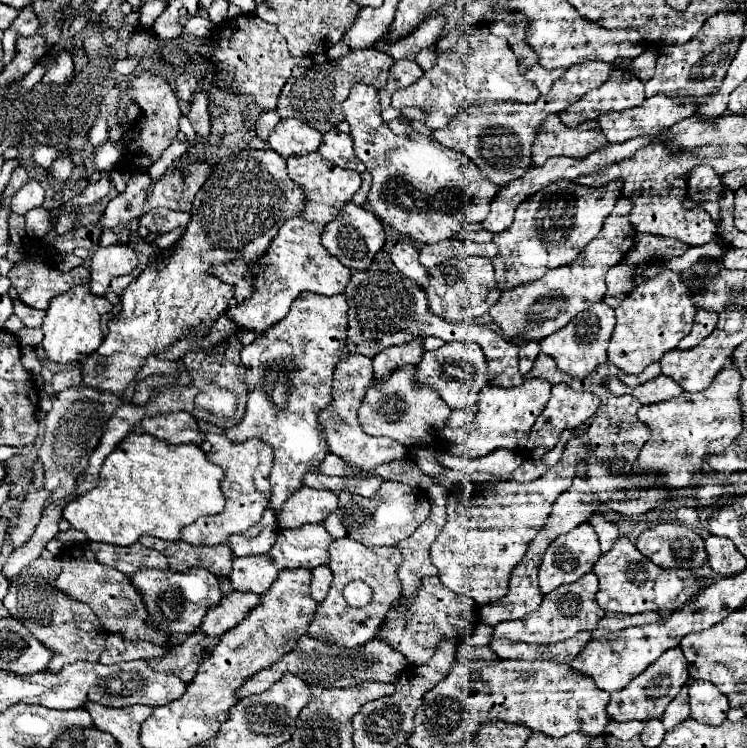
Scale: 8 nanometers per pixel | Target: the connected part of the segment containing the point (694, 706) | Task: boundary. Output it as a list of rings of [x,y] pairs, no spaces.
[[[690,680],[686,686],[690,700],[690,716],[704,724],[722,724],[730,708],[728,698],[710,682]]]

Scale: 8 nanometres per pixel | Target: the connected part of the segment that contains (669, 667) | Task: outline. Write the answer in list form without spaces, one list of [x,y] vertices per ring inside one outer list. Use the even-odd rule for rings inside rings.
[[[678,646],[670,648],[670,650],[666,650],[666,654],[662,654],[658,658],[658,662],[654,662],[654,666],[648,666],[642,674],[638,674],[638,678],[632,678],[630,686],[612,694],[610,704],[608,704],[608,714],[612,720],[618,720],[618,722],[662,718],[666,704],[680,692],[682,684],[688,678],[690,676],[686,674],[686,658],[682,658],[682,650]],[[682,660],[684,660],[684,664],[682,664]]]

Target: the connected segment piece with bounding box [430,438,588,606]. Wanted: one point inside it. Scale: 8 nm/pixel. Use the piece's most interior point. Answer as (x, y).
(489, 526)

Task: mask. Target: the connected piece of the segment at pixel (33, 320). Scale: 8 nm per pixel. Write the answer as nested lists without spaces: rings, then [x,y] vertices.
[[[18,298],[14,300],[14,316],[18,316],[24,322],[24,326],[28,326],[28,328],[42,326],[42,320],[44,320],[44,312],[22,304]]]

